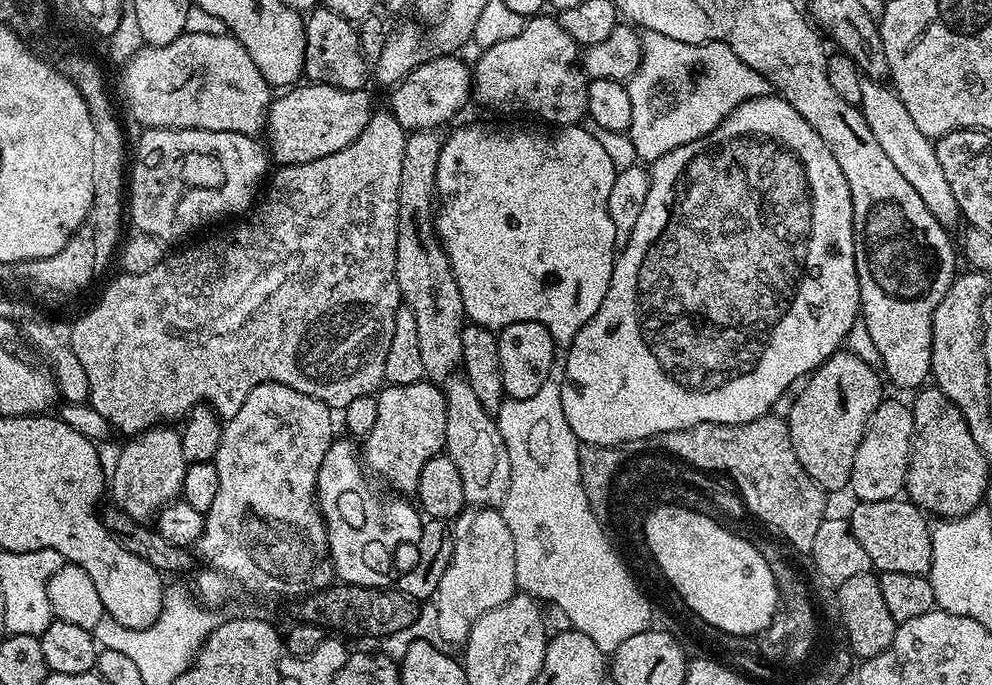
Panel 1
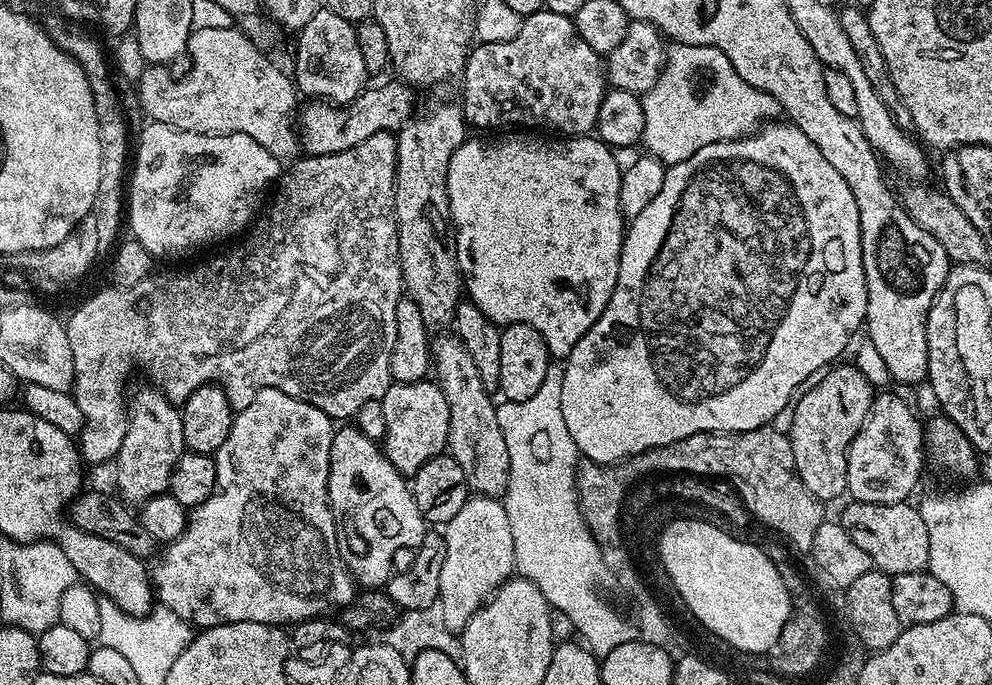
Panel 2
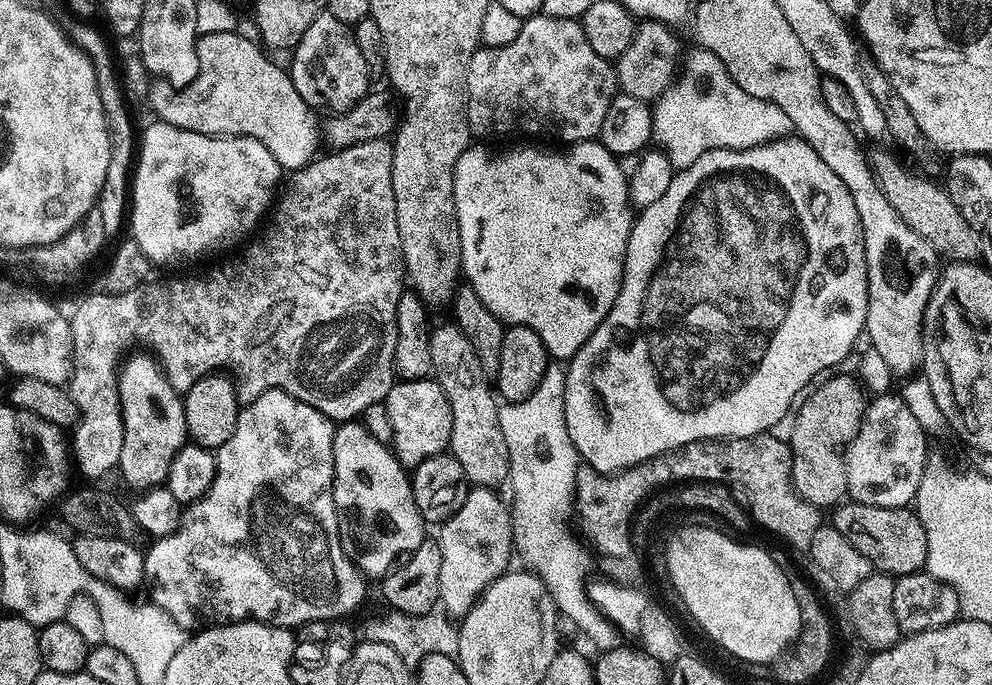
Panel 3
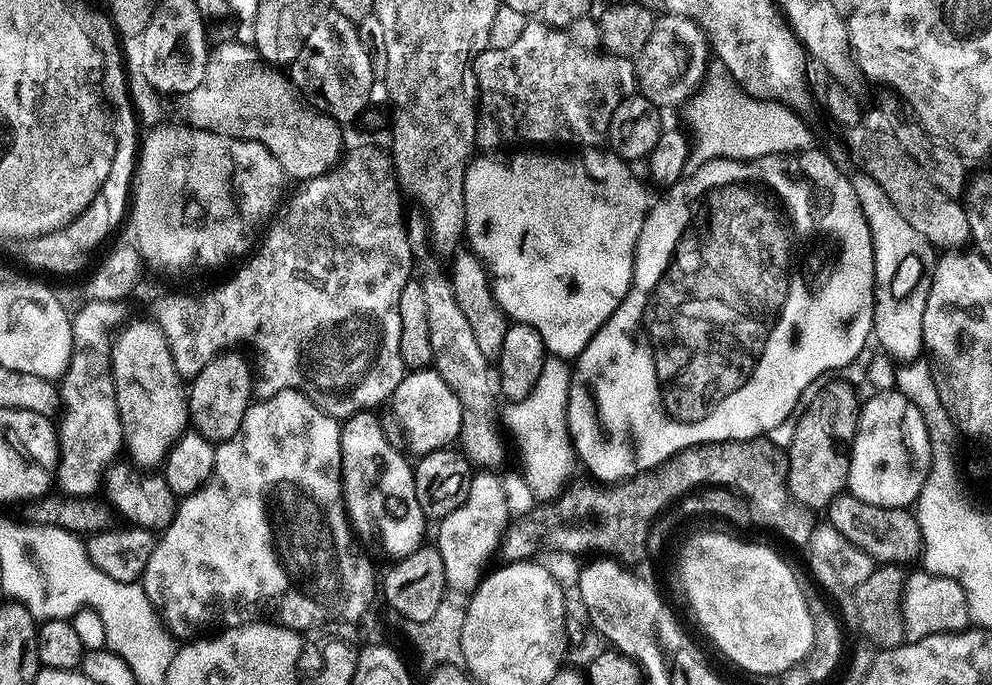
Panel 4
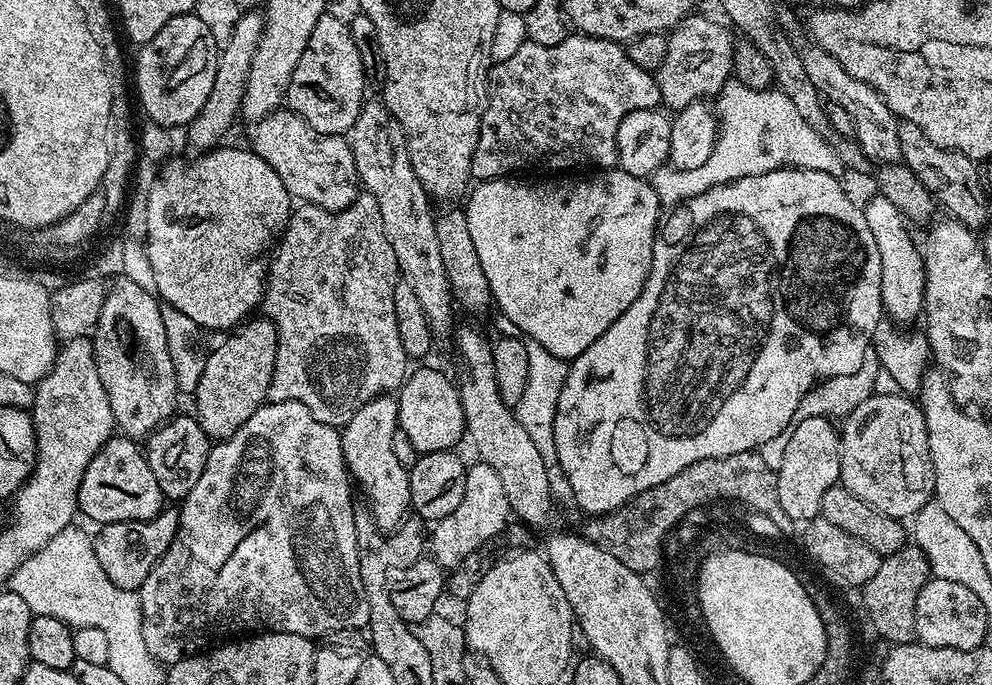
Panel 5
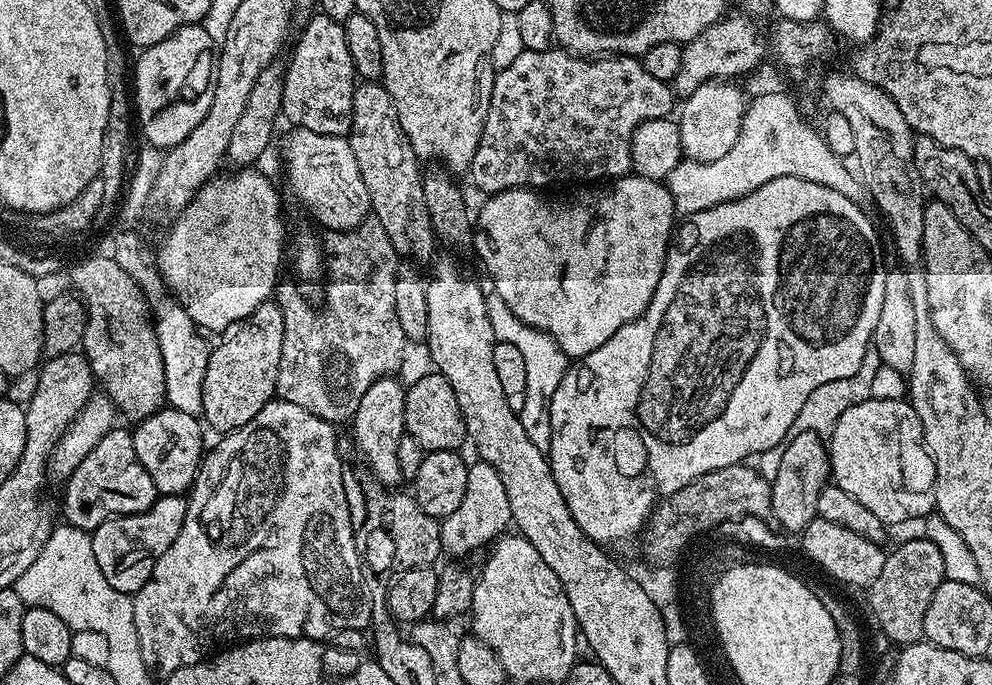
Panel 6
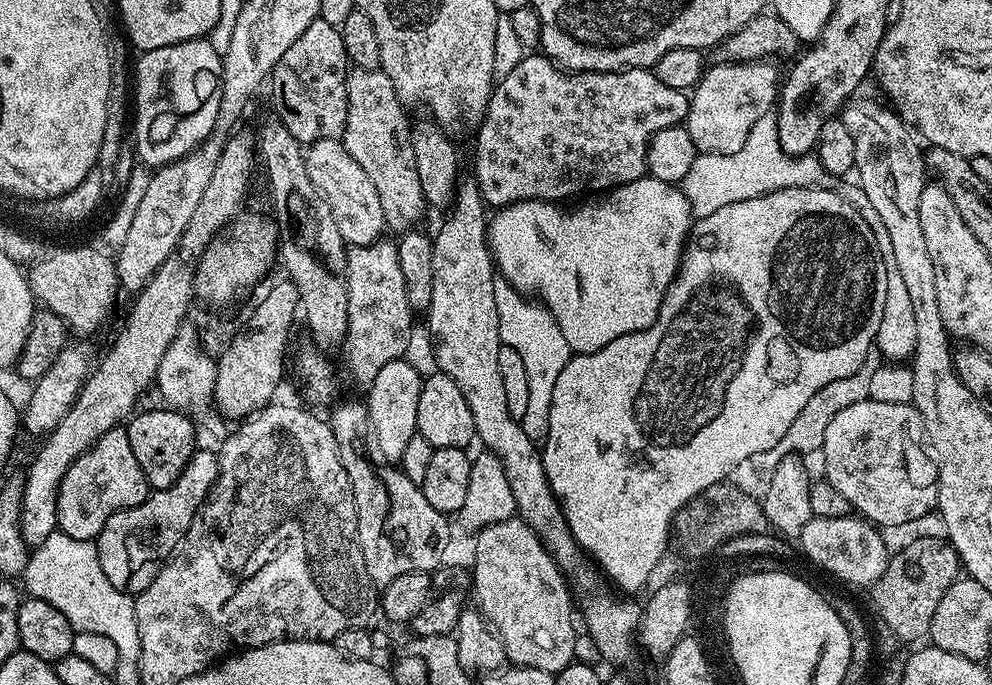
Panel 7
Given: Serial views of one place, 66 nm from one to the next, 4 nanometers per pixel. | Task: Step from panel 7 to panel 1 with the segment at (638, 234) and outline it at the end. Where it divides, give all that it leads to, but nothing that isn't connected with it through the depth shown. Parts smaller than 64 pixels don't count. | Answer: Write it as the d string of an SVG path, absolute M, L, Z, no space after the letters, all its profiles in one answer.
M468 124L457 132L452 132L440 145L438 154L438 170L436 171L436 194L438 207L435 209L436 235L440 237L440 245L448 256L454 278L458 282L458 290L462 294L465 317L471 323L480 324L483 328L499 330L514 322L542 322L546 330L550 330L557 345L571 345L572 340L594 318L598 306L602 306L602 298L606 298L606 290L612 285L612 265L618 259L616 226L607 210L610 199L610 188L614 185L617 168L606 150L602 150L602 142L598 142L595 131L587 132L584 126L560 126L548 130L543 136L540 132L527 132L524 128L487 128L484 124Z

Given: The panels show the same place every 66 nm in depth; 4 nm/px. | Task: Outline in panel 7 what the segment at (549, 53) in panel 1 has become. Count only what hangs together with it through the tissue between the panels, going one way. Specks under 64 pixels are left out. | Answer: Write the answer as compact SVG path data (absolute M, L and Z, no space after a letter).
M528 54L524 59L518 62L518 66L514 66L514 70L510 70L510 74L499 77L498 83L493 87L492 97L488 99L488 109L484 115L484 120L478 125L478 131L476 136L476 177L474 177L474 183L477 188L480 189L480 196L483 198L485 205L491 206L493 209L499 210L506 204L517 204L520 200L534 200L537 198L560 198L556 196L576 196L579 192L588 192L584 194L600 194L605 190L611 190L616 188L620 184L629 184L634 182L638 178L645 176L648 170L648 141L651 140L658 130L666 130L670 126L680 124L687 121L688 118L688 101L690 99L687 91L679 92L674 90L670 86L666 86L666 82L662 82L656 77L655 71L647 68L626 68L618 72L573 72L571 70L565 70L557 66L553 61L549 60L547 56L543 54Z

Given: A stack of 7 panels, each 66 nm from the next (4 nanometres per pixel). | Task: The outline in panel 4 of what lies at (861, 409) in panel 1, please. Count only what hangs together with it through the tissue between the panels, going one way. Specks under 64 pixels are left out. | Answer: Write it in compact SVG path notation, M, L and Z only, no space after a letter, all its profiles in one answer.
M840 382L833 383L823 392L815 397L813 404L799 413L797 429L794 430L792 444L786 449L788 458L788 489L793 498L801 506L809 510L827 509L832 503L832 499L841 495L848 487L848 458L847 455L840 456L840 447L847 445L854 438L856 433L856 423L860 417L861 401L856 400L856 396Z

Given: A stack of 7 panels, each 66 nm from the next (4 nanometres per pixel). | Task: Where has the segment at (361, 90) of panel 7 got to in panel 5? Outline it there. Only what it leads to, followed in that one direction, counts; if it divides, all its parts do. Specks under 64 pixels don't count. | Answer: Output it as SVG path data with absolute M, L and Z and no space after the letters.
M369 99L354 122L350 143L359 183L378 202L386 236L390 238L390 246L394 246L400 276L414 286L414 294L418 294L418 302L422 302L422 310L426 310L426 322L430 322L433 337L451 337L454 297L446 265L442 263L436 216L432 212L434 204L422 182L418 182L418 174L414 174L404 131L383 102Z

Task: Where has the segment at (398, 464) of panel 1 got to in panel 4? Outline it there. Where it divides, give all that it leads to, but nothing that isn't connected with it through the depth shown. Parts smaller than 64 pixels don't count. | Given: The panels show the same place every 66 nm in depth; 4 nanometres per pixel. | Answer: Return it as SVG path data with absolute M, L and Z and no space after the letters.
M434 370L409 371L393 390L390 407L404 431L404 440L409 448L407 451L413 457L425 456L459 441L462 408L450 386L446 386L446 382L442 382L442 378Z

